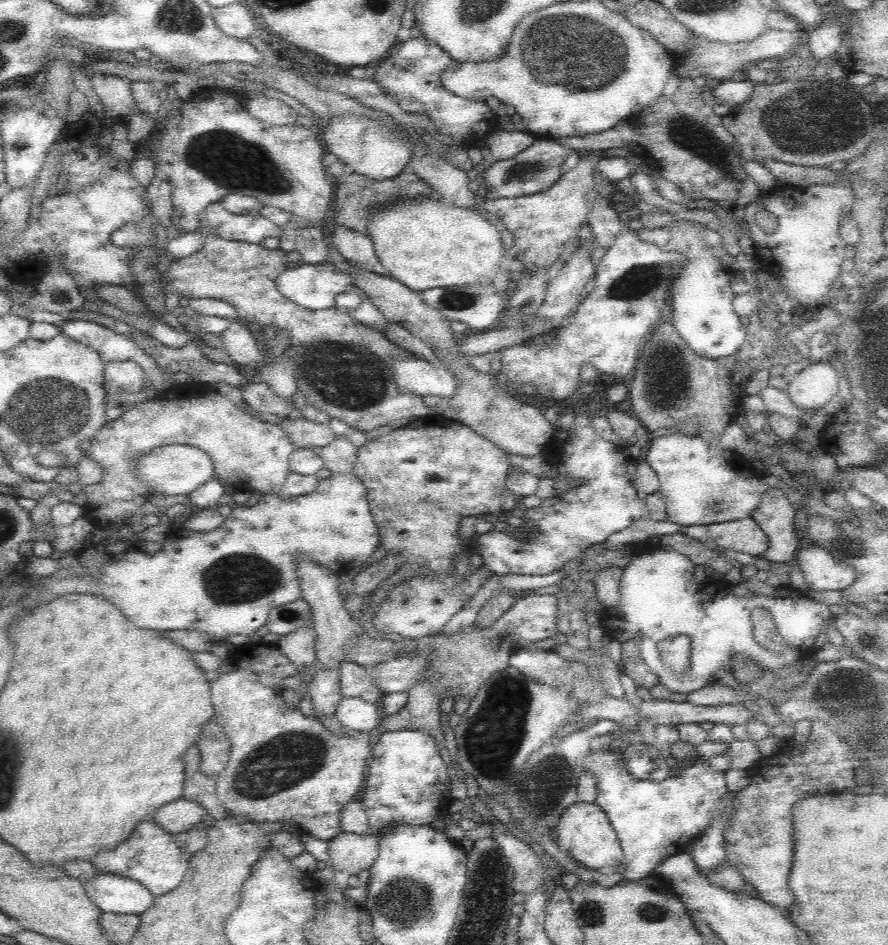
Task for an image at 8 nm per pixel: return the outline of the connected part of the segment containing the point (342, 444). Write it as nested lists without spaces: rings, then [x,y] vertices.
[[[336,436],[328,445],[314,449],[314,452],[323,460],[323,468],[331,473],[352,473],[357,459],[357,450],[346,436]]]

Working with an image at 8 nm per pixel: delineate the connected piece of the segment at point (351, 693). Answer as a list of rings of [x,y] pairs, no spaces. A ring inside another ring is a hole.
[[[352,662],[340,664],[340,688],[346,698],[361,698],[370,704],[380,703],[383,693],[379,684],[369,675],[366,667],[359,666]]]

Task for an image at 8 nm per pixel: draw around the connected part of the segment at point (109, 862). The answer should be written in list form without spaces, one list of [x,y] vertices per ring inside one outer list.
[[[140,821],[128,837],[120,842],[118,848],[100,852],[92,857],[94,868],[100,874],[124,876],[143,884],[155,897],[172,892],[188,872],[189,860],[176,844],[175,835],[166,832],[152,821]]]

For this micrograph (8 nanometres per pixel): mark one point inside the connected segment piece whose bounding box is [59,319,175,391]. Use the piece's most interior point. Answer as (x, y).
(112, 347)

